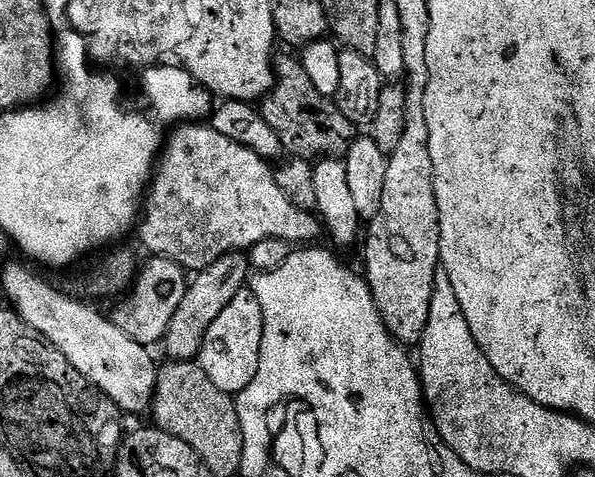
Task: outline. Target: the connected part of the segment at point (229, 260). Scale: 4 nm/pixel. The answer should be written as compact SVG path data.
M241 252L225 254L206 270L196 271L194 278L197 279L188 283L183 300L179 300L179 308L175 308L175 316L171 316L171 324L163 339L163 347L174 362L191 362L200 355L207 328L215 324L219 312L223 312L223 308L227 308L227 304L235 300L238 292L246 289L251 278L250 262Z

